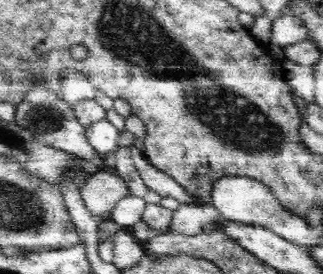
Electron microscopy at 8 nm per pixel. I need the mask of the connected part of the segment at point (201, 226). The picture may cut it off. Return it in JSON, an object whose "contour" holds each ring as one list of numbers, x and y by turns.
{"contour":[[181,204,173,211,170,230,181,235,197,235,217,231,218,225,227,220,211,204]]}

